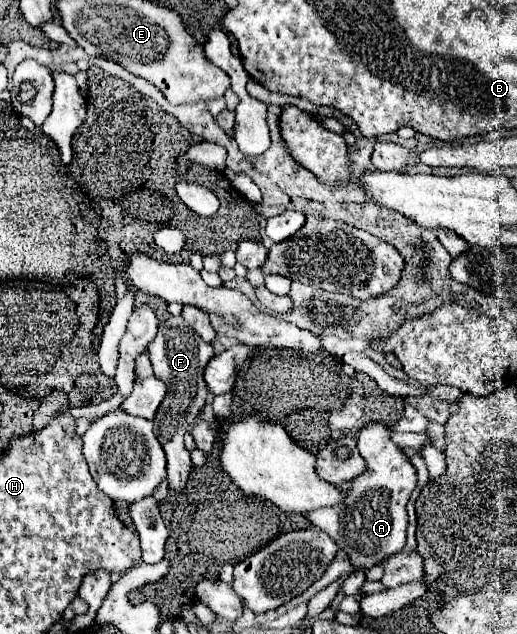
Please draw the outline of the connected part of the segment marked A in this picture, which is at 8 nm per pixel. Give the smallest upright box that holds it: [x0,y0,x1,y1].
[306,424,416,570]

